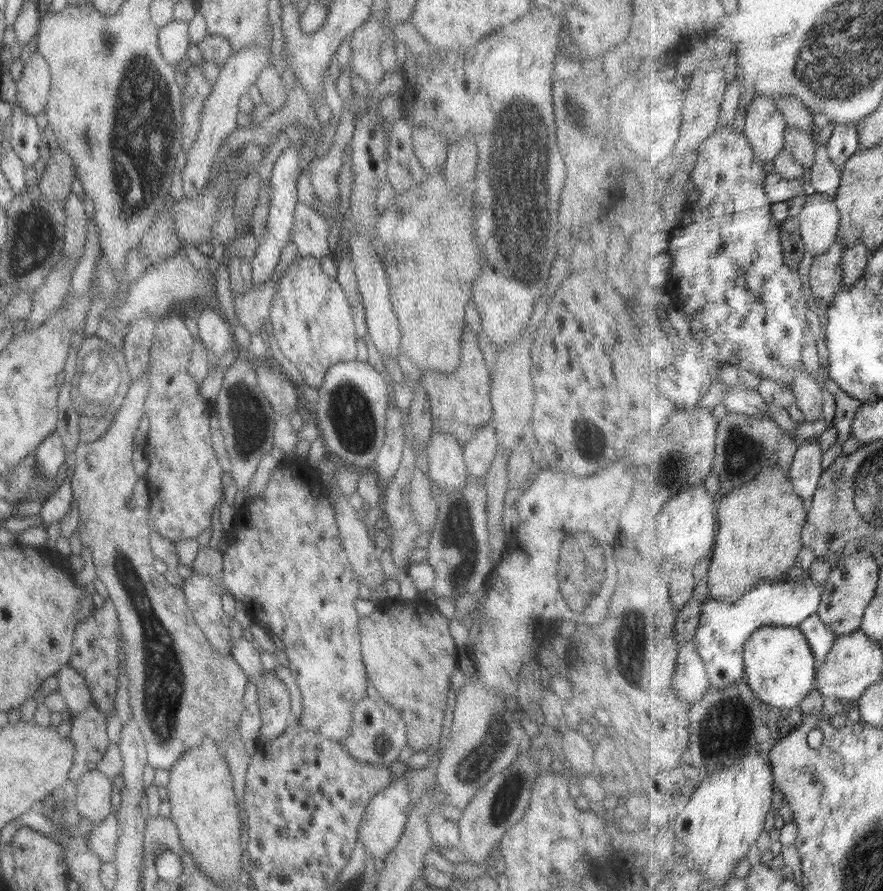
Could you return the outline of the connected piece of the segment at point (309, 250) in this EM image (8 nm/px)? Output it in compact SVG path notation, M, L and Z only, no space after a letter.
M297 202L293 211L291 242L297 247L299 256L316 259L329 253L327 235L330 226L326 217L315 212L310 206Z

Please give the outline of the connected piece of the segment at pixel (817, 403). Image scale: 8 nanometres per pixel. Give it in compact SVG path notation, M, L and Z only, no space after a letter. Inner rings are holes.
M803 366L801 373L791 384L791 391L796 399L796 406L799 408L805 420L812 424L815 421L823 420L823 392L815 377L806 372Z

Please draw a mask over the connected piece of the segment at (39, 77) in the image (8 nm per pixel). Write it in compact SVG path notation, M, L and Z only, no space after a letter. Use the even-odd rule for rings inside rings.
M36 51L22 63L22 70L15 84L15 106L27 114L43 112L48 102L50 74L47 63Z

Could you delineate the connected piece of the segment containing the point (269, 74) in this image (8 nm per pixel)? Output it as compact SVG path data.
M273 63L266 64L257 74L254 82L255 88L262 98L262 103L270 108L268 113L280 110L287 98L287 90L283 88L280 76L274 68Z

